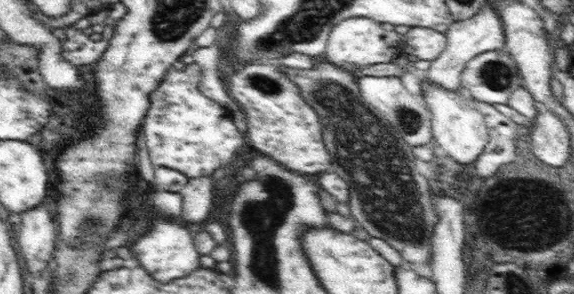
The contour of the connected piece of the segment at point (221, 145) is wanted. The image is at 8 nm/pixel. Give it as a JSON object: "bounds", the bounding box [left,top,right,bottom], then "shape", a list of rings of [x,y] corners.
{"bounds":[143,59,246,179],"shape":[[[186,59],[184,70],[176,70],[173,66],[169,67],[167,75],[163,77],[163,82],[151,93],[149,109],[147,109],[147,115],[143,117],[143,133],[152,165],[180,171],[189,179],[213,175],[221,167],[234,165],[235,159],[233,157],[235,155],[233,153],[246,146],[246,139],[239,132],[230,116],[231,111],[207,98],[198,90],[202,76],[201,68],[192,60]]]}

